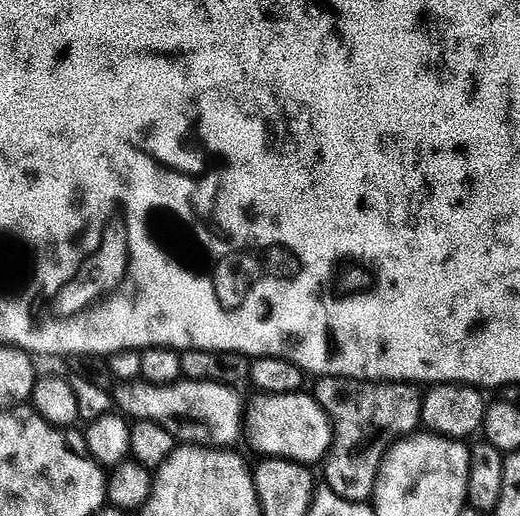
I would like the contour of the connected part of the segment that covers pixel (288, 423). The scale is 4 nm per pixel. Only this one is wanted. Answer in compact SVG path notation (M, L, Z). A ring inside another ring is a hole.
M310 393L296 395L262 395L254 403L254 408L248 411L248 437L250 443L259 451L262 457L281 457L291 459L293 463L307 465L321 464L330 454L334 446L334 425L324 413L324 409Z

